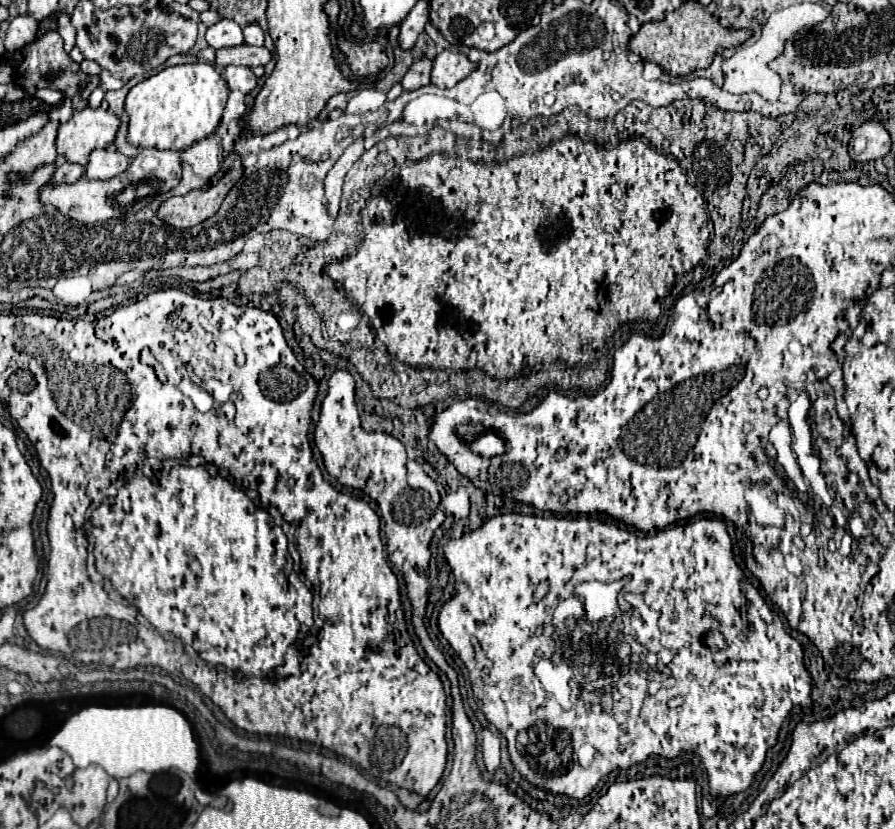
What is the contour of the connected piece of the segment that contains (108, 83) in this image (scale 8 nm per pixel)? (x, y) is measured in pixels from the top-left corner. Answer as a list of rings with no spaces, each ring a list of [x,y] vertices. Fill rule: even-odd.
[[[102,70],[100,78],[102,78],[102,86],[104,86],[106,90],[120,90],[120,88],[124,86],[124,82],[122,82],[120,78],[112,76],[112,74],[110,74],[110,72],[106,72],[106,70]]]

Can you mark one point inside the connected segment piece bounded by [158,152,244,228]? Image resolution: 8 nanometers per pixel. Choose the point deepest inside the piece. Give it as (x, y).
(186, 211)

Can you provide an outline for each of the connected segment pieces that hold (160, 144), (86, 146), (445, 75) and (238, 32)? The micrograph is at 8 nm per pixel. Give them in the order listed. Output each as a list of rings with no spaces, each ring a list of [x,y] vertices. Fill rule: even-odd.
[[[212,64],[170,66],[136,84],[126,96],[126,112],[130,116],[128,142],[140,148],[186,150],[208,138],[220,124],[228,100],[228,84]]]
[[[84,108],[74,112],[58,130],[56,148],[68,160],[86,166],[92,150],[108,148],[120,128],[120,118],[106,108]]]
[[[444,50],[434,58],[432,84],[436,84],[438,88],[452,88],[456,86],[456,82],[470,76],[476,68],[478,64],[474,64],[466,54]]]
[[[220,20],[218,24],[210,26],[208,32],[206,32],[206,42],[214,48],[214,50],[220,50],[220,48],[230,48],[230,46],[240,46],[244,44],[244,32],[242,32],[242,26],[236,24],[234,20]]]

